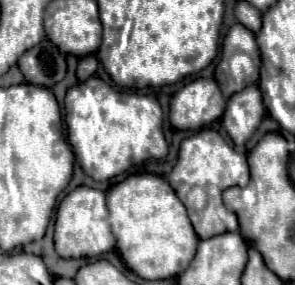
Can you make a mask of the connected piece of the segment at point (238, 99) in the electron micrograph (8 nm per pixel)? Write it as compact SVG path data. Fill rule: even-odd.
M252 85L240 93L234 93L228 99L228 107L224 111L222 125L228 131L234 145L242 147L258 129L262 117L264 117L262 93L256 85Z

